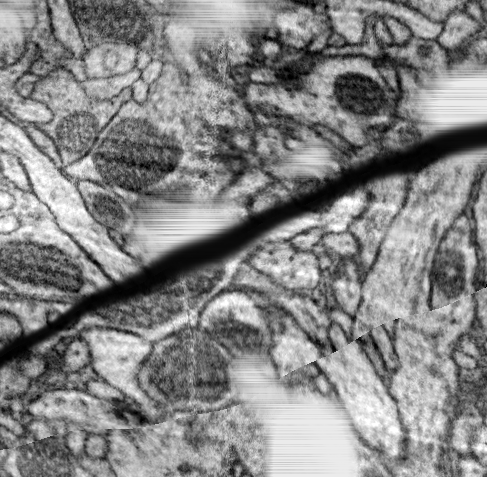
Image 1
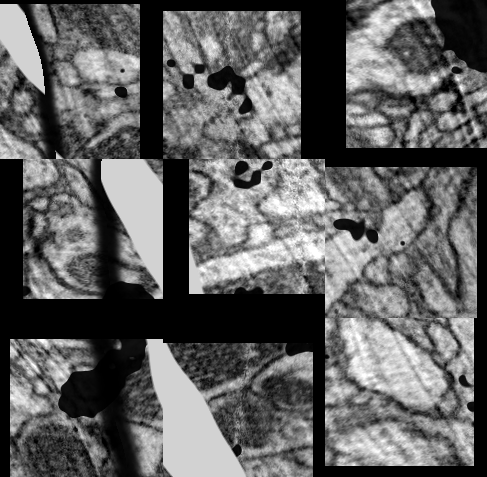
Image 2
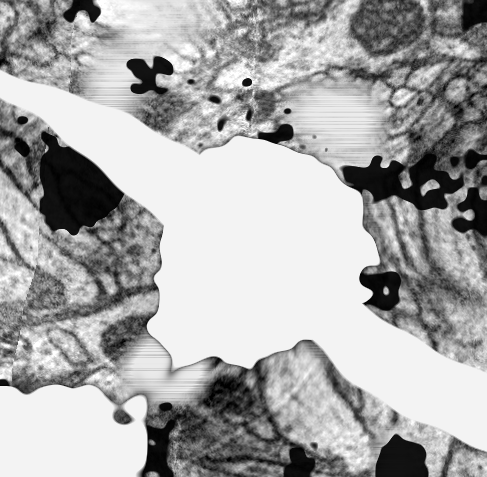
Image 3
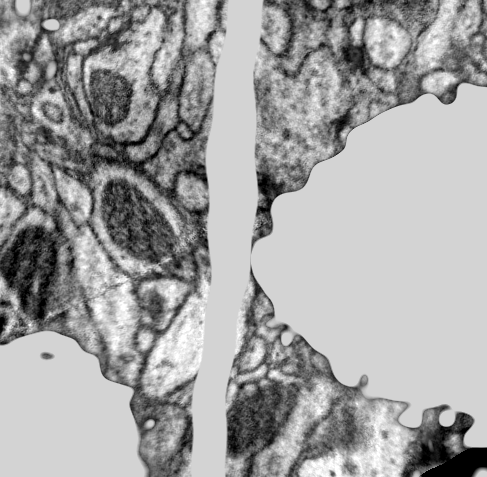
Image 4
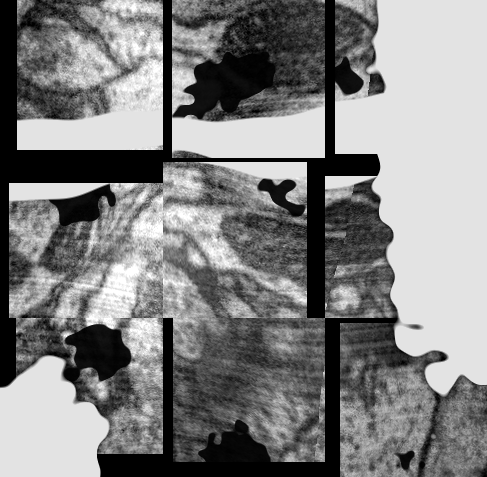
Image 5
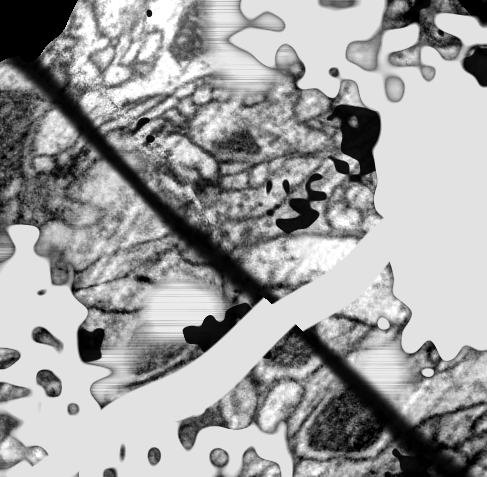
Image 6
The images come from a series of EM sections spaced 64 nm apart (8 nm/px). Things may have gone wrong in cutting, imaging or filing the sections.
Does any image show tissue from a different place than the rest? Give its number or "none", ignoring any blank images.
5

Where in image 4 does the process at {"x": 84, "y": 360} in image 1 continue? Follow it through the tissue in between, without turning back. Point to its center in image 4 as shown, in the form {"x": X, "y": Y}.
{"x": 19, "y": 177}

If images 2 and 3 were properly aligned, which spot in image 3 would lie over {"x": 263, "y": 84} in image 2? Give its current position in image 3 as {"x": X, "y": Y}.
{"x": 294, "y": 38}

